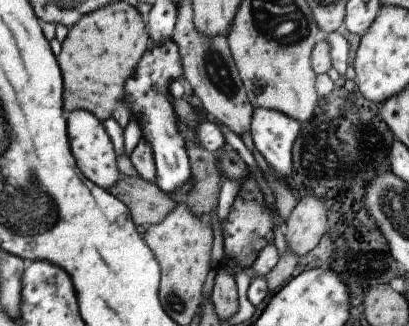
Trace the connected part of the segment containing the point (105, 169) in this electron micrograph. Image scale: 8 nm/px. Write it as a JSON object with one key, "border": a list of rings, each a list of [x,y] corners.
{"border":[[[76,109],[74,112],[68,112],[65,116],[65,127],[69,138],[69,147],[72,156],[75,158],[76,166],[80,172],[90,181],[106,189],[116,182],[120,176],[116,167],[116,155],[114,148],[106,131],[100,122],[91,112],[84,109]]]}

